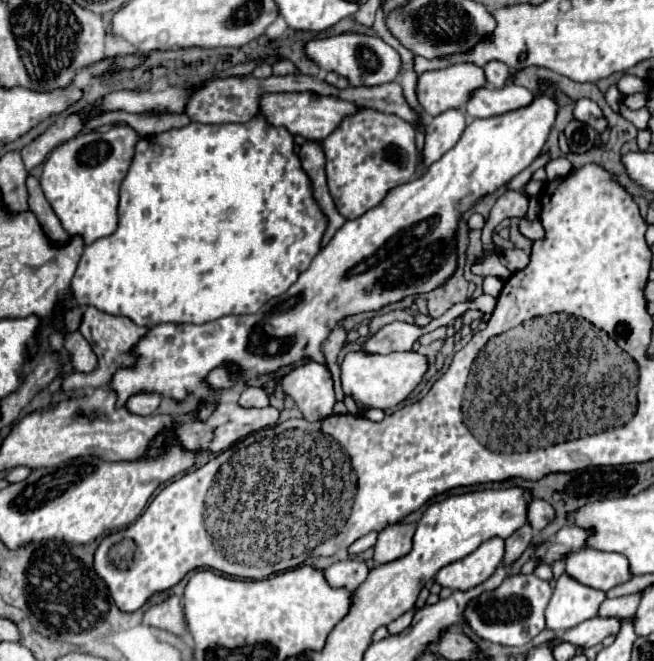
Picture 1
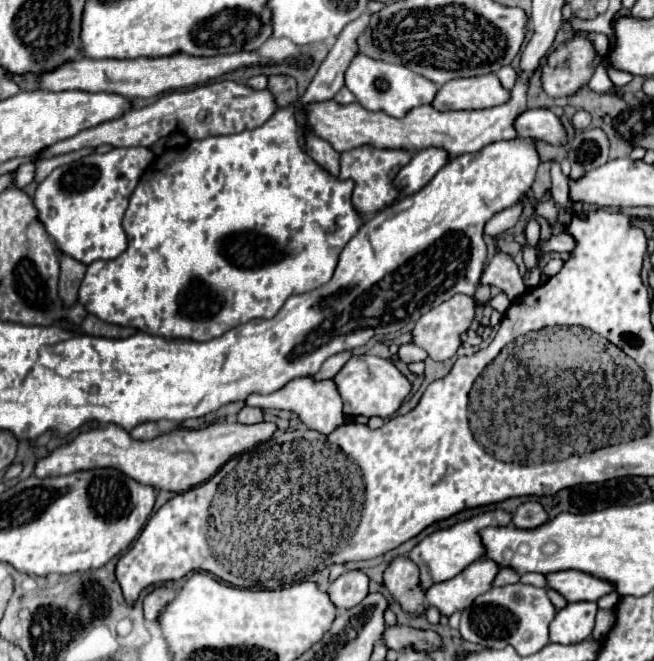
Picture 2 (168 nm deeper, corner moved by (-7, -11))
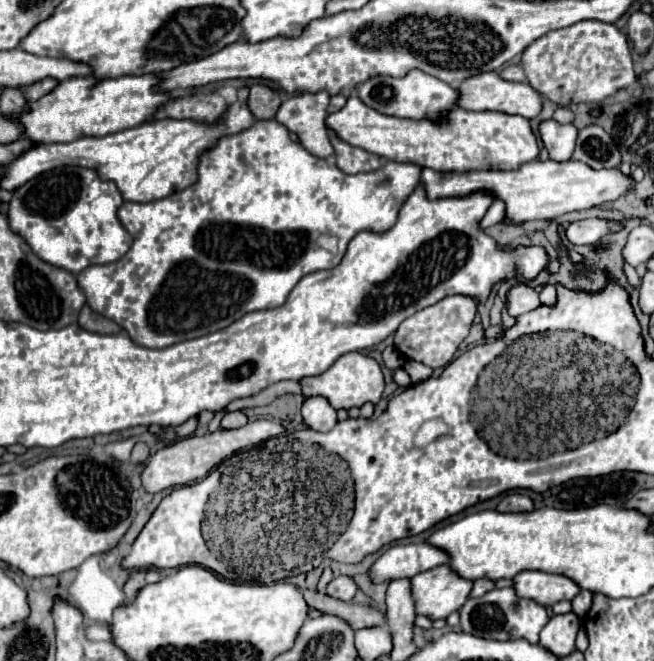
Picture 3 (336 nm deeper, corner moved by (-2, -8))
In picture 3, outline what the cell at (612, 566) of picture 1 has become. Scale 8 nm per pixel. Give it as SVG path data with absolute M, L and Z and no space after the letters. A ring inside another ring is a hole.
M522 571L514 577L514 589L520 597L538 601L540 605L554 605L562 599L572 601L582 589L570 577L544 573L544 571Z

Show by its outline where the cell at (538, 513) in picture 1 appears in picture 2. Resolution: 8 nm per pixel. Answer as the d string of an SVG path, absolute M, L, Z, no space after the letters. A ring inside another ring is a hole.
M525 502L521 504L515 512L513 512L513 518L511 522L517 526L517 528L537 528L539 524L545 524L549 518L543 510L543 506L539 502Z

